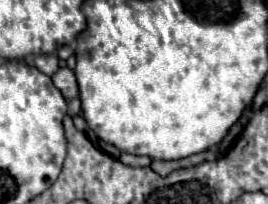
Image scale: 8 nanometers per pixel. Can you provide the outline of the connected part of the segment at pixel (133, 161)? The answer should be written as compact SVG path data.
M122 153L120 161L130 167L148 167L152 163L150 157L138 157L138 155L128 155L128 153Z

